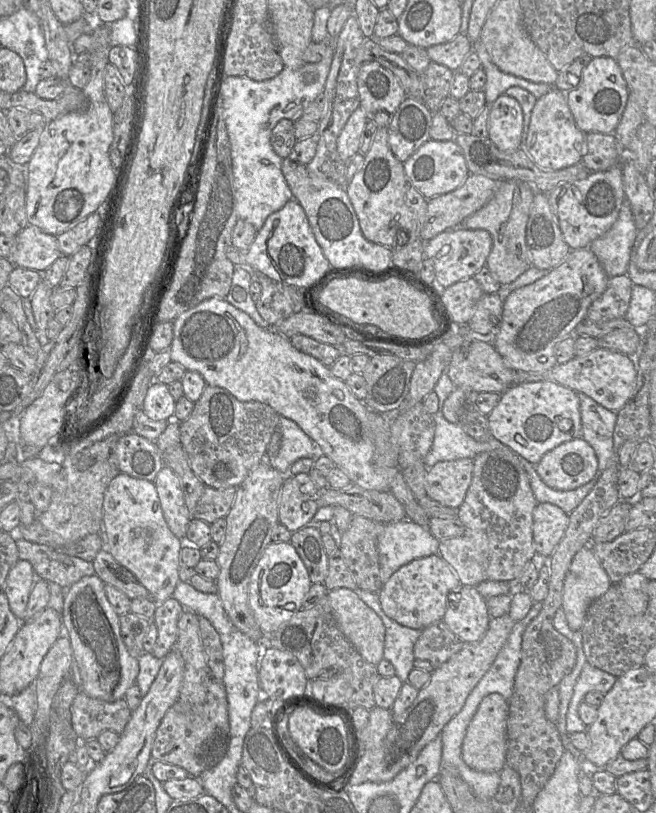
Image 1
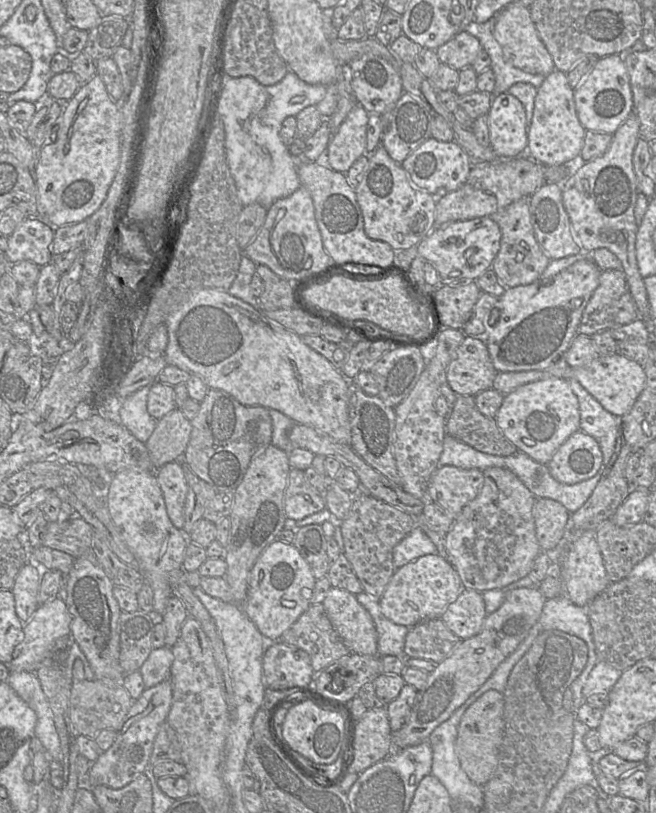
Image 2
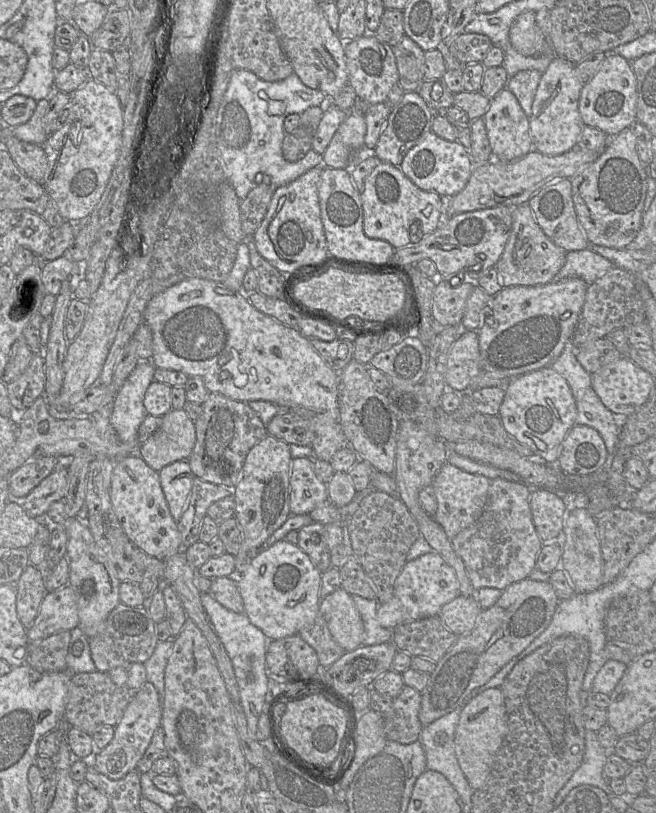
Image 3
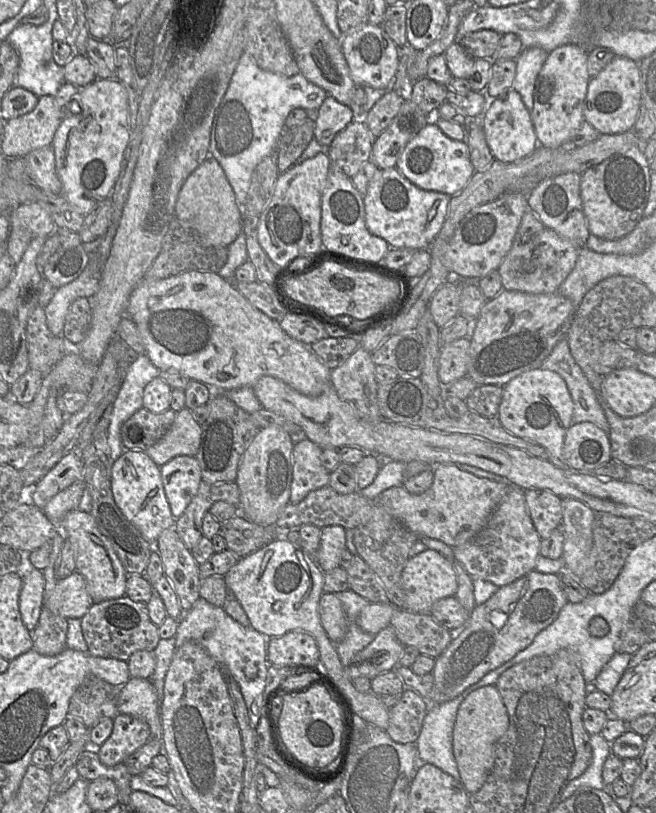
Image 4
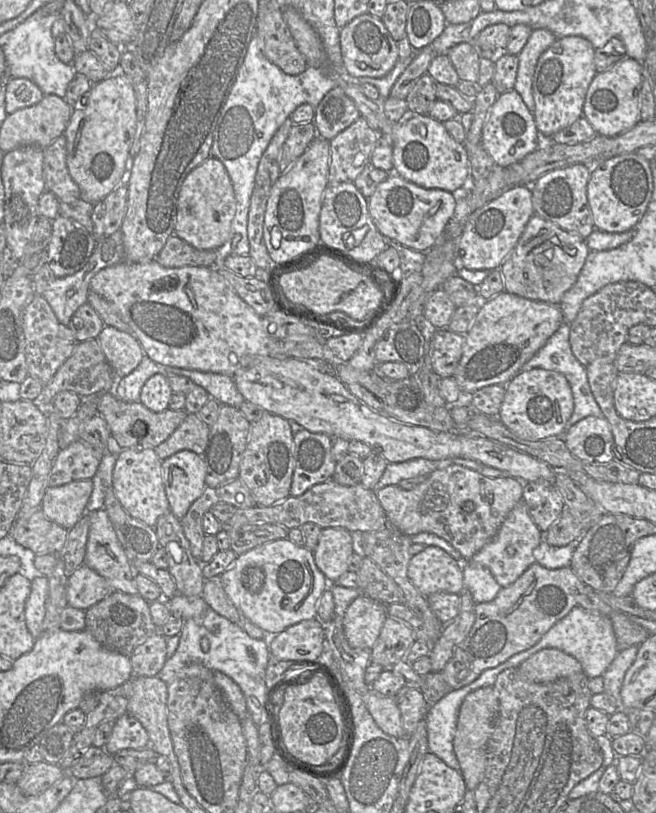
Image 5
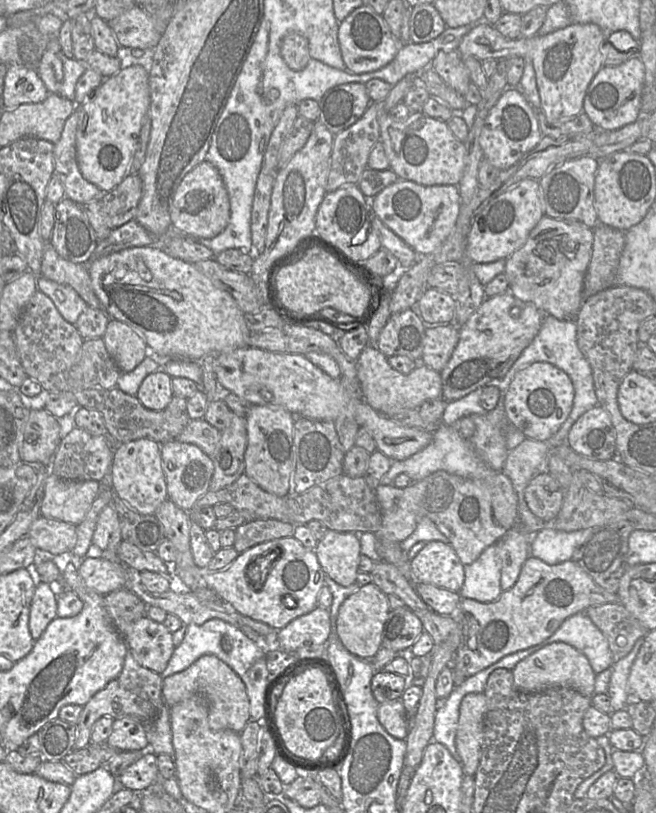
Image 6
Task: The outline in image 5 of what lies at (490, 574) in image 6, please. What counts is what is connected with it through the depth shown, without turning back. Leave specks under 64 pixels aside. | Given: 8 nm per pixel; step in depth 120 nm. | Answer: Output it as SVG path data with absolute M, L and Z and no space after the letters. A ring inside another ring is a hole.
M472 562L463 563L464 589L476 603L492 601L502 588L489 569Z

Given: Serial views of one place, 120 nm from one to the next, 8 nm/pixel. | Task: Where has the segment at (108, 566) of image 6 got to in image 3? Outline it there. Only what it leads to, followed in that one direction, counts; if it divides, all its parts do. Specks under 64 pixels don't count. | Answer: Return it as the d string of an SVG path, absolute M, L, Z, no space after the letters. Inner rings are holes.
M67 584L44 596L33 624L27 630L29 642L44 639L79 625L77 596Z

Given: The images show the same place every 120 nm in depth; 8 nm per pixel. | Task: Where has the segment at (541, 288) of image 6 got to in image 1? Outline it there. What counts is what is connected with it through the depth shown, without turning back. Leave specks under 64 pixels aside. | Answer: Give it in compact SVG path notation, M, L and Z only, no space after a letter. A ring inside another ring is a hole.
M499 181L499 187L493 197L459 226L489 232L492 237L492 248L487 257L486 266L502 286L510 284L531 267L526 243L526 226L536 192L534 187L526 182Z

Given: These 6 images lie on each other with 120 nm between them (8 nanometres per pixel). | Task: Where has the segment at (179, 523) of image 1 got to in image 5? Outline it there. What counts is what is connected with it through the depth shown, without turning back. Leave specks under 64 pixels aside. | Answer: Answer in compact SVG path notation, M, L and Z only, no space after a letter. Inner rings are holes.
M181 450L162 460L162 470L170 511L181 519L206 487L206 463L195 452Z

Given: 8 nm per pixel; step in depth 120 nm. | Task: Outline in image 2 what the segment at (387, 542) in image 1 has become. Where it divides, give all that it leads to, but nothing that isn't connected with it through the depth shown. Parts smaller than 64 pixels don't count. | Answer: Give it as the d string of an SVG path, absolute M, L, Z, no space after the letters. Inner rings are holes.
M414 526L393 549L395 570L427 554L437 554L437 548L421 527Z

